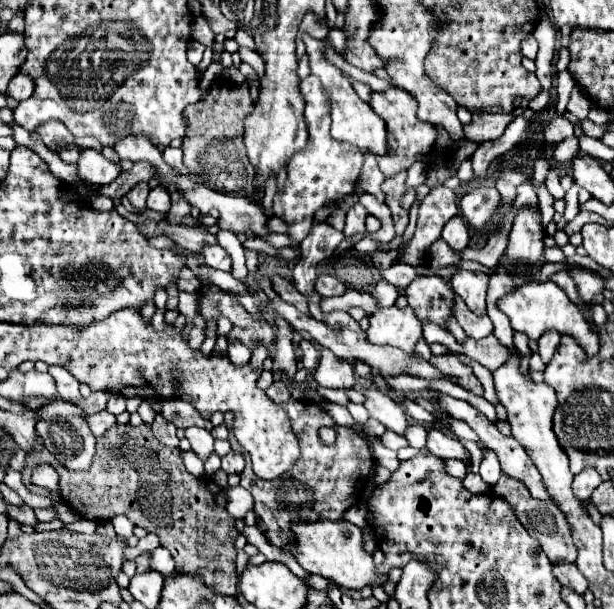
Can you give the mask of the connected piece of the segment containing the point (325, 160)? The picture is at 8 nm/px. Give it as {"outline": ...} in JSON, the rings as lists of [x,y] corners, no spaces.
{"outline":[[[309,74],[305,80],[301,80],[301,92],[305,94],[309,150],[303,150],[301,154],[297,154],[297,158],[293,158],[293,166],[289,166],[287,170],[287,182],[283,190],[277,192],[273,202],[273,212],[289,224],[291,246],[299,246],[301,240],[309,234],[309,228],[313,226],[313,214],[319,208],[353,194],[363,168],[361,154],[357,154],[357,150],[353,150],[351,146],[341,146],[341,142],[333,140],[329,134],[329,98],[325,98],[321,82],[317,82],[317,78]]]}

